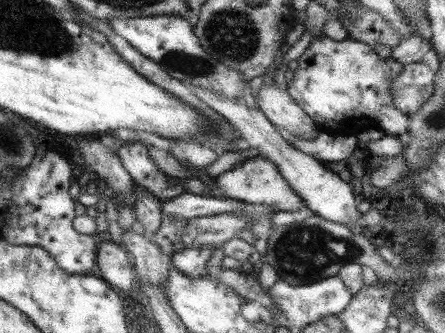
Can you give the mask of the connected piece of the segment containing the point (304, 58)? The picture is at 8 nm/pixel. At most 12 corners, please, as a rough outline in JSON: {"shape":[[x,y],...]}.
{"shape":[[313,38],[286,84],[322,131],[357,135],[403,68],[367,44]]}

